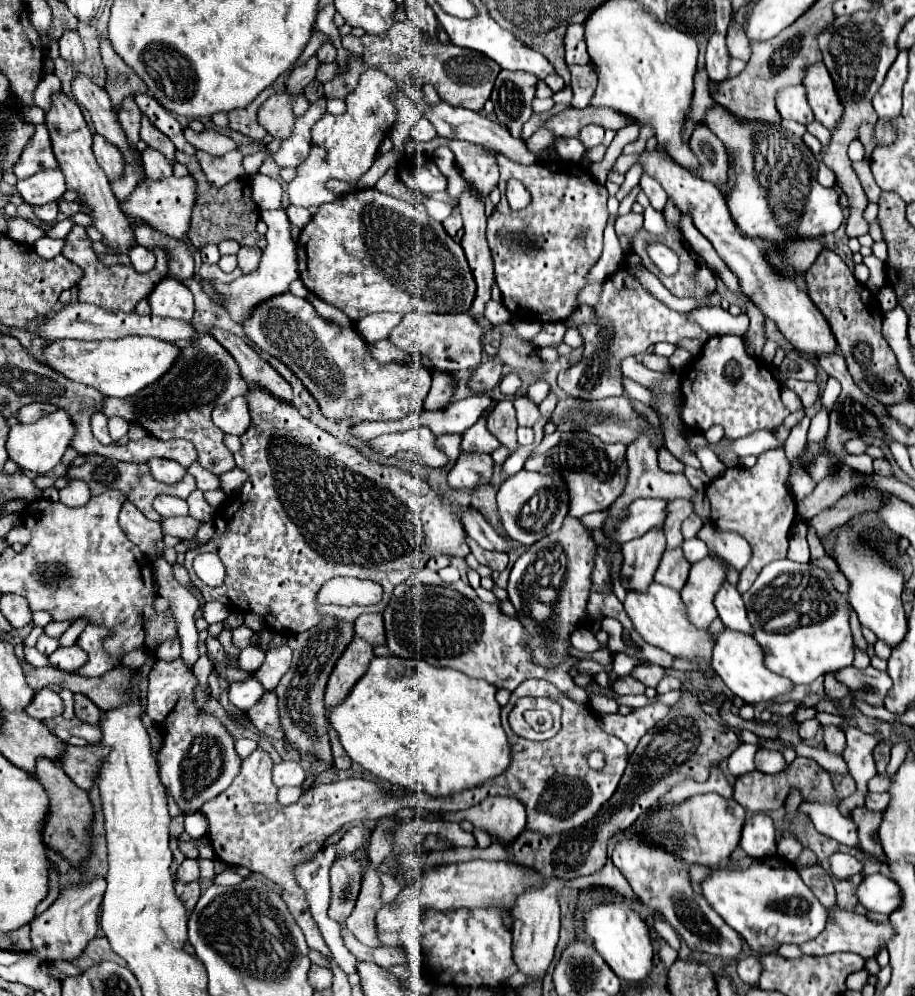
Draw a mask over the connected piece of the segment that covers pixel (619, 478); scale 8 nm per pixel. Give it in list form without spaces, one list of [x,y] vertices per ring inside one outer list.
[[[554,431],[550,435],[544,435],[544,439],[538,445],[538,451],[532,451],[530,457],[524,463],[526,471],[536,471],[544,475],[560,475],[566,483],[568,495],[570,495],[570,517],[582,517],[592,511],[608,509],[624,491],[628,481],[628,467],[626,467],[626,445],[616,443],[608,445],[598,441],[590,433],[580,431]]]

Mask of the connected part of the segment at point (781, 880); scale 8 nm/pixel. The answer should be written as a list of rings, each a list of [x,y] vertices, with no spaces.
[[[756,859],[744,869],[736,865],[716,869],[700,887],[710,907],[758,953],[776,953],[784,943],[802,945],[814,939],[826,923],[826,907],[818,903],[794,865],[786,859],[780,861],[780,867],[768,859]]]

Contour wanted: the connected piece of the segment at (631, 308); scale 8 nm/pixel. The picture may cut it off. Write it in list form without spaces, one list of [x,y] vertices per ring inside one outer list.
[[[622,267],[618,269],[612,277],[608,277],[602,285],[602,291],[598,295],[598,303],[594,305],[596,317],[592,323],[584,323],[578,327],[582,339],[584,339],[584,353],[582,359],[578,363],[574,363],[572,367],[568,367],[566,371],[558,373],[558,387],[562,387],[566,391],[568,397],[576,397],[576,399],[606,399],[606,397],[618,397],[624,395],[624,385],[622,385],[622,369],[620,369],[620,361],[628,355],[638,355],[644,353],[650,345],[658,343],[658,341],[668,341],[668,343],[678,343],[682,339],[702,339],[702,343],[706,343],[710,339],[710,335],[696,323],[690,319],[690,313],[686,313],[686,317],[678,311],[672,311],[666,303],[662,303],[660,299],[656,299],[638,279],[638,275],[632,271],[632,267]]]

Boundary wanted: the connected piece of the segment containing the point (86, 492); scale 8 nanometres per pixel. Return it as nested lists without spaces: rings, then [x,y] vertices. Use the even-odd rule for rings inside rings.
[[[68,479],[66,487],[60,489],[60,501],[64,505],[82,505],[88,499],[90,499],[90,489],[86,487],[86,483],[78,479]]]

